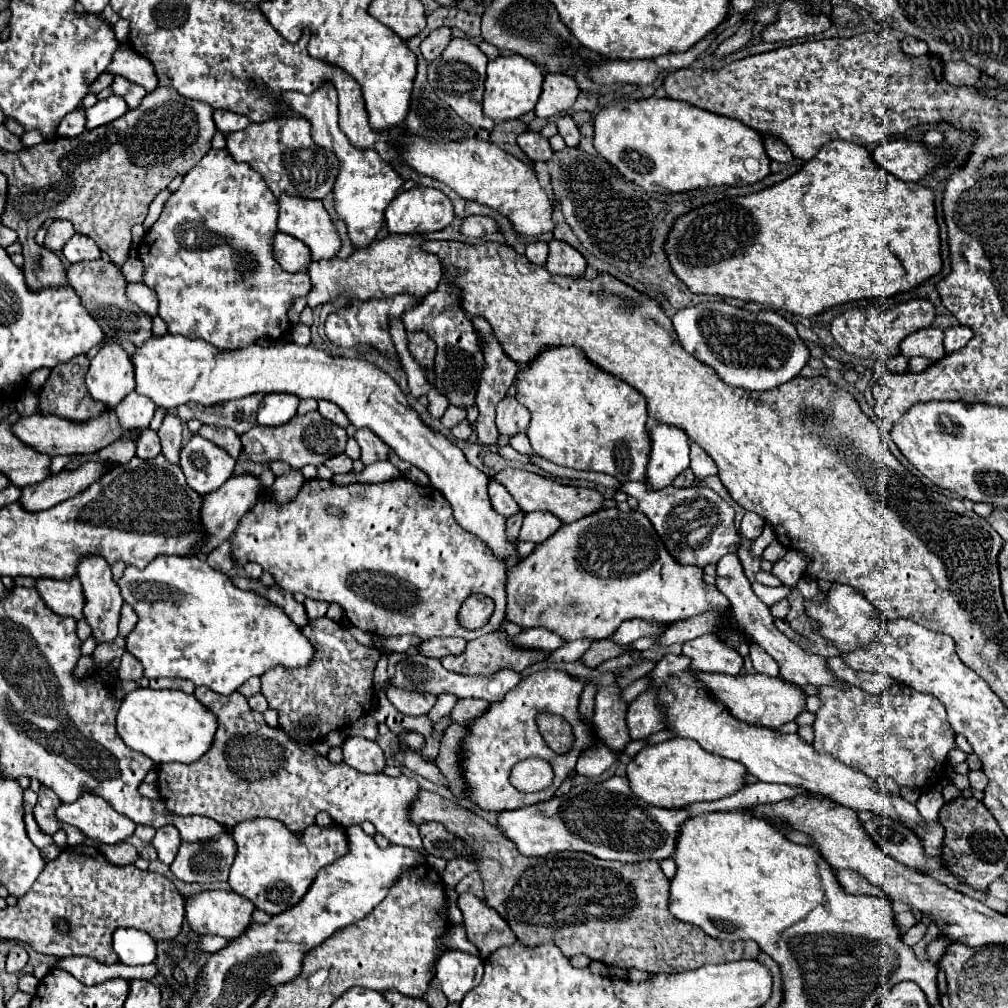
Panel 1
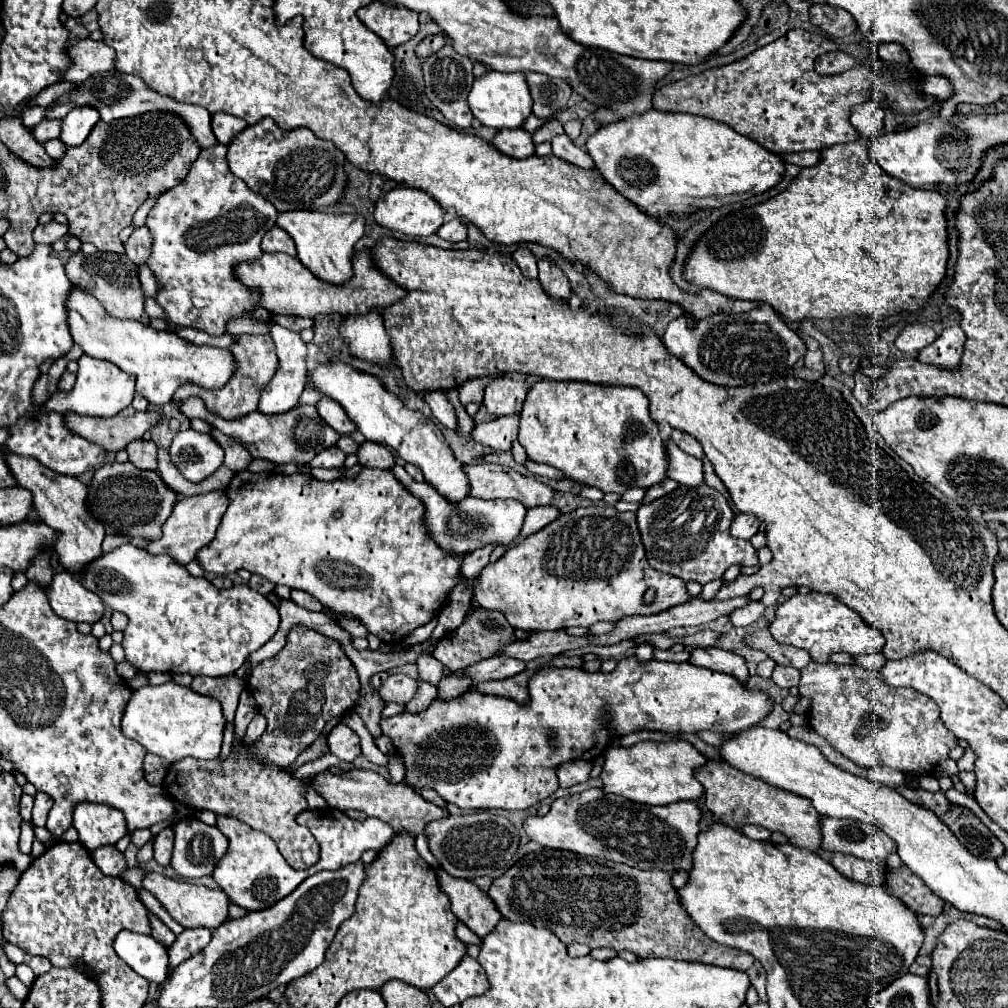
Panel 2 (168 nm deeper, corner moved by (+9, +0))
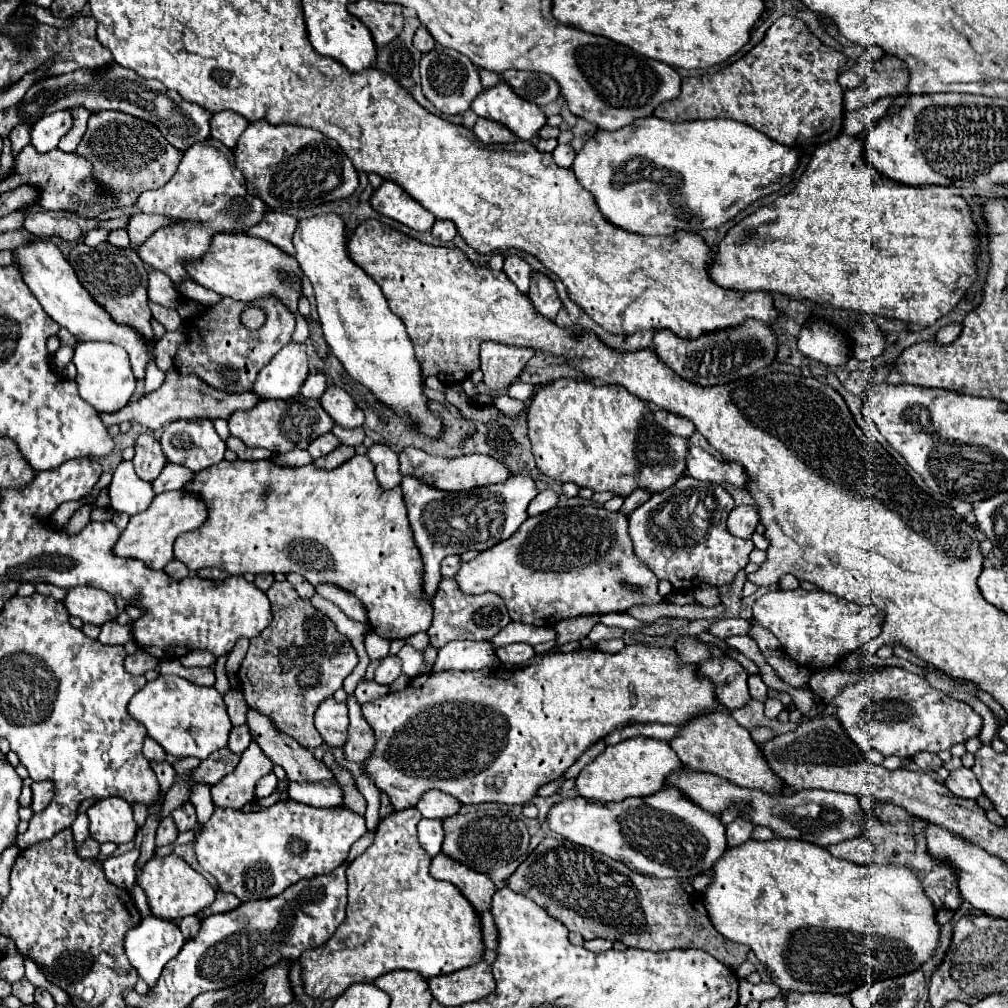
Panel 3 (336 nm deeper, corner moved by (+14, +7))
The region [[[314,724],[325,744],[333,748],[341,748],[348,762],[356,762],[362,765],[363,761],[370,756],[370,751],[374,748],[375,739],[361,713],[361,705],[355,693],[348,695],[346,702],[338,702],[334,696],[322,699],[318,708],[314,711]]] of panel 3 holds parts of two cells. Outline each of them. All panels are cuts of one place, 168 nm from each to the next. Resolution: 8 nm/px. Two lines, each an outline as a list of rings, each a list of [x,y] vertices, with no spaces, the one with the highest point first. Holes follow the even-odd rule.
[[[355,693],[348,695],[346,704],[349,710],[349,724],[347,726],[347,740],[341,746],[341,750],[348,762],[362,765],[363,761],[370,756],[375,739],[370,725],[362,717],[361,705],[359,705]]]
[[[334,696],[322,699],[314,711],[315,728],[331,749],[341,748],[347,740],[348,711],[346,702],[338,702]]]

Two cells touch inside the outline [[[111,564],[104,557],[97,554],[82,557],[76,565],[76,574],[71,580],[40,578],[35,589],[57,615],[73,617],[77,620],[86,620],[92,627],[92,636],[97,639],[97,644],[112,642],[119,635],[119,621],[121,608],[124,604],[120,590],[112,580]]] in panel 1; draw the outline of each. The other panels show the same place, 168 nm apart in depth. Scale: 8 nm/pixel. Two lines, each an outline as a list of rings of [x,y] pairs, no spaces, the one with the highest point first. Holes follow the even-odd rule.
[[[97,554],[82,557],[76,565],[76,574],[79,577],[86,599],[84,607],[87,625],[92,627],[92,636],[97,639],[97,644],[112,642],[119,635],[119,621],[121,619],[121,608],[124,604],[120,590],[112,580],[111,564],[104,557]]]
[[[73,576],[71,580],[40,578],[35,589],[57,615],[85,620],[86,599],[79,577]]]

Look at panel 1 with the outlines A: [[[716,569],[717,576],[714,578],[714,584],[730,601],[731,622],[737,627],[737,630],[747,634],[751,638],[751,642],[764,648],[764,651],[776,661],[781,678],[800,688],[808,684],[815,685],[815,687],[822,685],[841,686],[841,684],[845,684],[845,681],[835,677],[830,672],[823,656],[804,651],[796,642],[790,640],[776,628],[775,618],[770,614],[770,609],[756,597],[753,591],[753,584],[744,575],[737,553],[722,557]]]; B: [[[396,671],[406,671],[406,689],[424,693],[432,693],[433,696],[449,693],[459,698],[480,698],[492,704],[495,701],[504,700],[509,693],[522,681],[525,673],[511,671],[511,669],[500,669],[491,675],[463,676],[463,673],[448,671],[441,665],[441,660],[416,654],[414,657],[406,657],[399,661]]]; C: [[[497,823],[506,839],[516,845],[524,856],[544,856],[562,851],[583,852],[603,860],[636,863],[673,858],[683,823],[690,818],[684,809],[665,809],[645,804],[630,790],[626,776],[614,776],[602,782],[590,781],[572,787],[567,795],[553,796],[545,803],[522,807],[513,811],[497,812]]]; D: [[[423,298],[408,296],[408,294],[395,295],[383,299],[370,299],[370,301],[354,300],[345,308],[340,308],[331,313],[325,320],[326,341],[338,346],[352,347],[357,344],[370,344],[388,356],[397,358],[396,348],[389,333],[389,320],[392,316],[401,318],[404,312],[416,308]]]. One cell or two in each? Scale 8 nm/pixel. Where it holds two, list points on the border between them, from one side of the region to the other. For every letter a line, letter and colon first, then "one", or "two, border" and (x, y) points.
A: one
B: one
C: one
D: one

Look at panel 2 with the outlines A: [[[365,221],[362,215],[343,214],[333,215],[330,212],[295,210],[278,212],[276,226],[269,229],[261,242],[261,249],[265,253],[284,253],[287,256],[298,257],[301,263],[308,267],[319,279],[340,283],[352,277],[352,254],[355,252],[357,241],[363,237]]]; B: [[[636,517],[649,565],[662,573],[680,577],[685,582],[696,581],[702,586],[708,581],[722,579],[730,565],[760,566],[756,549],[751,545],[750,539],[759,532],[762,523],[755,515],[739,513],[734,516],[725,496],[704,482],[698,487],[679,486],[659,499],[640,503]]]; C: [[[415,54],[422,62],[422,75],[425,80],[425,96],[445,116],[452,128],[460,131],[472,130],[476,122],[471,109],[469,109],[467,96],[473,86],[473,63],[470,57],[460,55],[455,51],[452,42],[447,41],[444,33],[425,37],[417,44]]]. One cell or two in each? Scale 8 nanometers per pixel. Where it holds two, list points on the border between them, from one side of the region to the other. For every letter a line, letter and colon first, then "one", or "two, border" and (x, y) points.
A: two, border (276, 226), (281, 228), (294, 243), (296, 255)
B: two, border (734, 516), (730, 522), (729, 532), (735, 537), (749, 540)
C: two, border (447, 41), (434, 52), (422, 62)

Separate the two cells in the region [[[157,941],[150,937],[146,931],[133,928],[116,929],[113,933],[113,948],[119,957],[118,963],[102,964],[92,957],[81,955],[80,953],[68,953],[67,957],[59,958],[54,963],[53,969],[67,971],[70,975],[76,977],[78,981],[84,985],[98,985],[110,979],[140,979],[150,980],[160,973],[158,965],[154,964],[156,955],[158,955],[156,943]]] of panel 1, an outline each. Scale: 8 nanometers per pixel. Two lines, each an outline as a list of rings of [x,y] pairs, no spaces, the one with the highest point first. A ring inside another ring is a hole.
[[[133,928],[116,929],[113,933],[113,948],[119,963],[129,966],[144,966],[156,961],[157,941],[146,931]]]
[[[68,953],[67,957],[59,958],[53,969],[67,971],[84,985],[98,985],[110,979],[150,980],[160,973],[158,965],[129,966],[121,963],[102,964],[92,957],[80,953]]]

